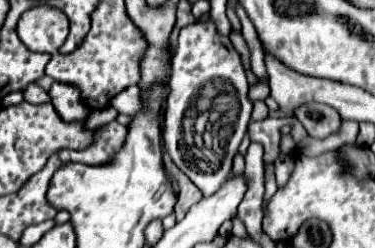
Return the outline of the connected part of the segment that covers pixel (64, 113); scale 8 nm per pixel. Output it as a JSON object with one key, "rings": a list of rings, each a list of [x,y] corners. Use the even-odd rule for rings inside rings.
{"rings":[[[52,83],[52,89],[48,91],[48,95],[50,95],[50,101],[52,101],[54,109],[58,111],[58,115],[66,123],[84,121],[90,115],[90,109],[82,103],[82,99],[78,95],[78,89],[72,87],[72,85]]]}

